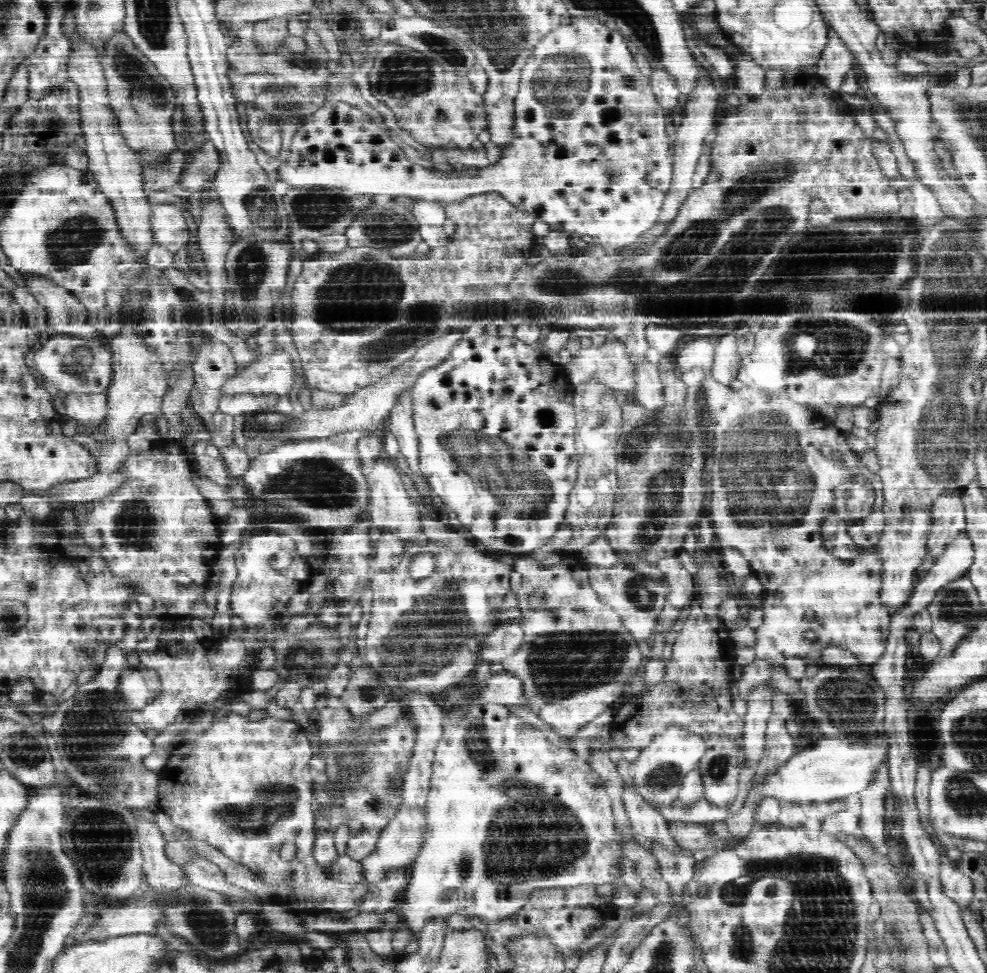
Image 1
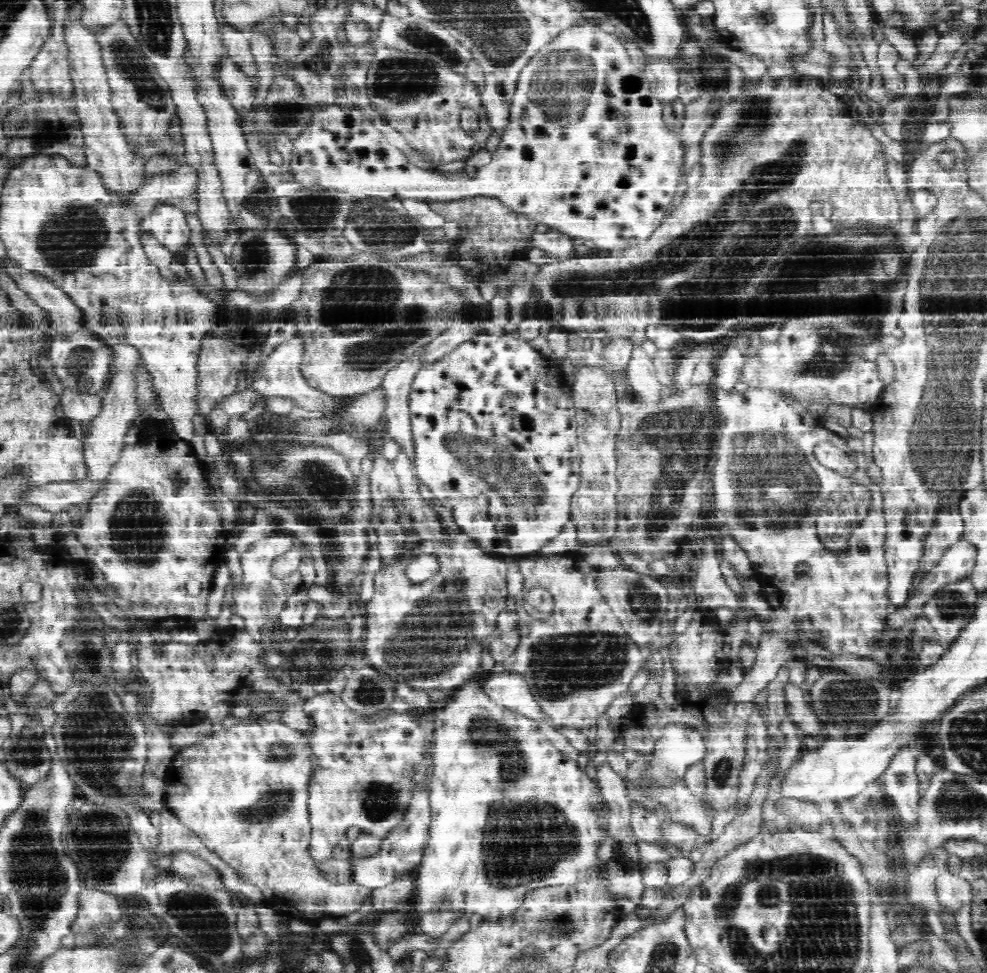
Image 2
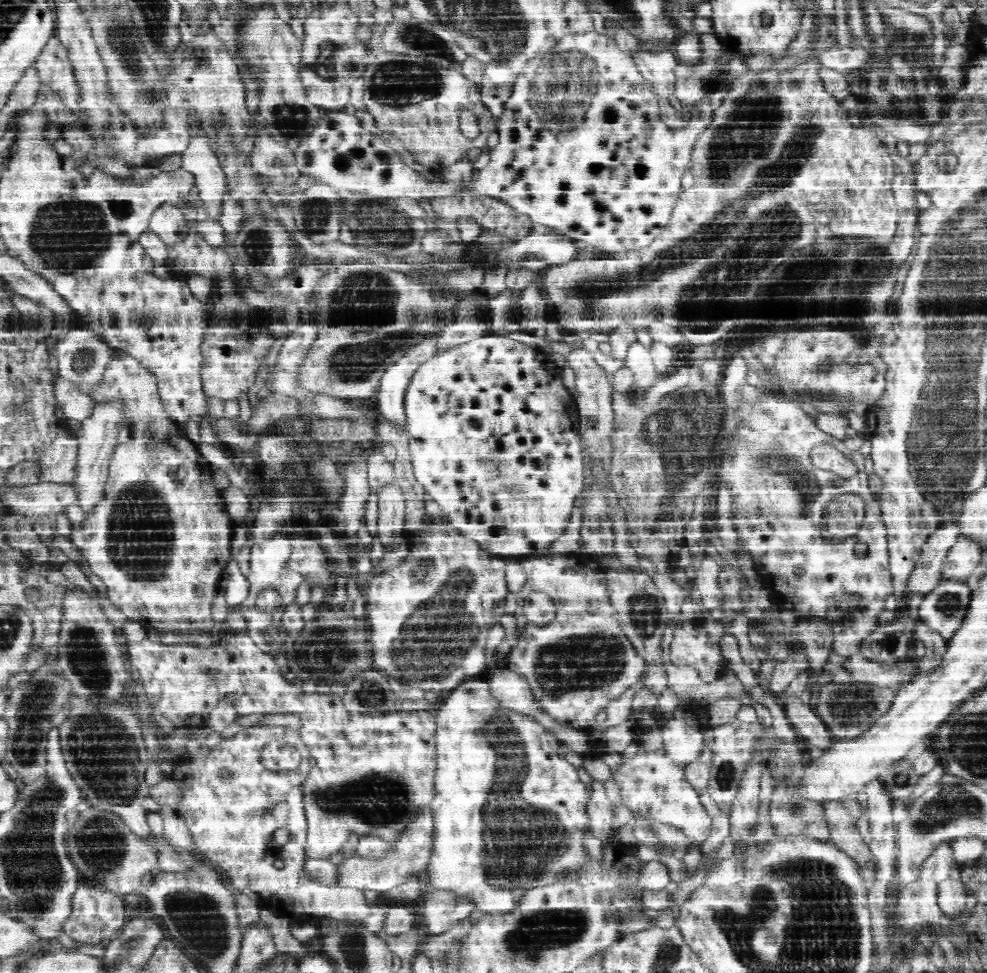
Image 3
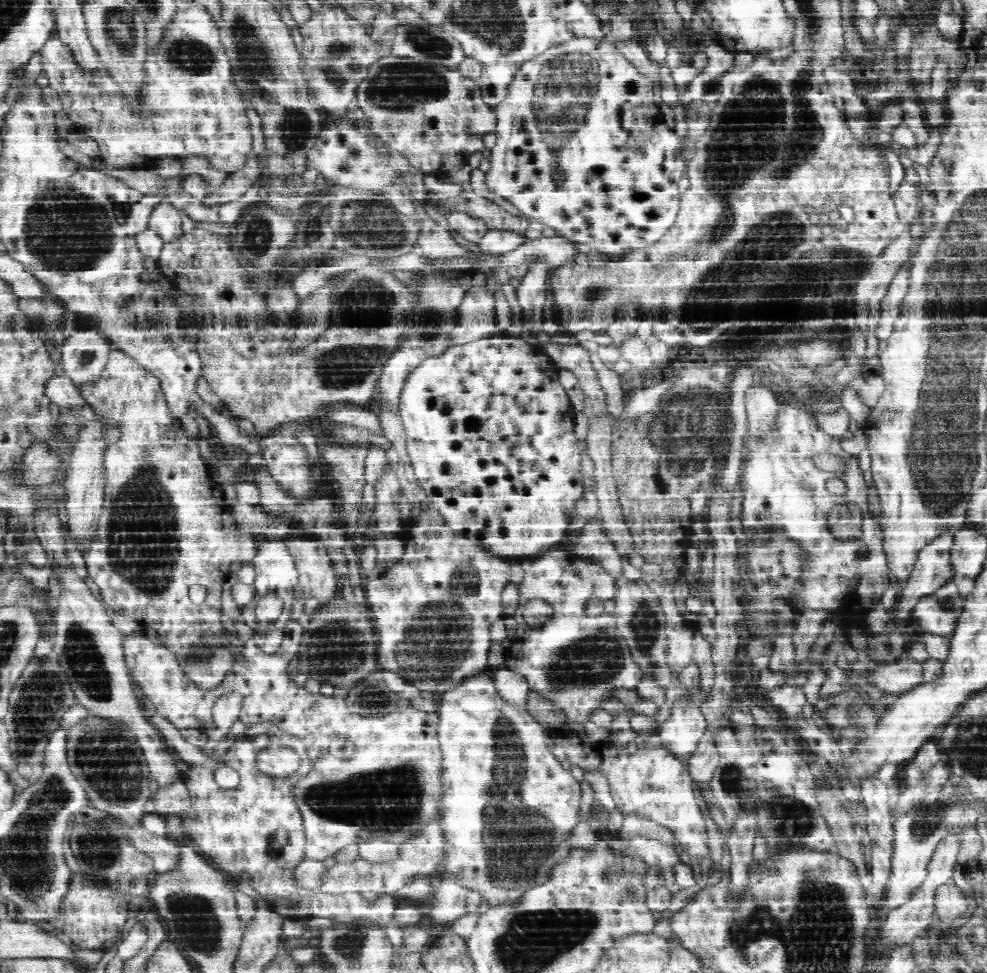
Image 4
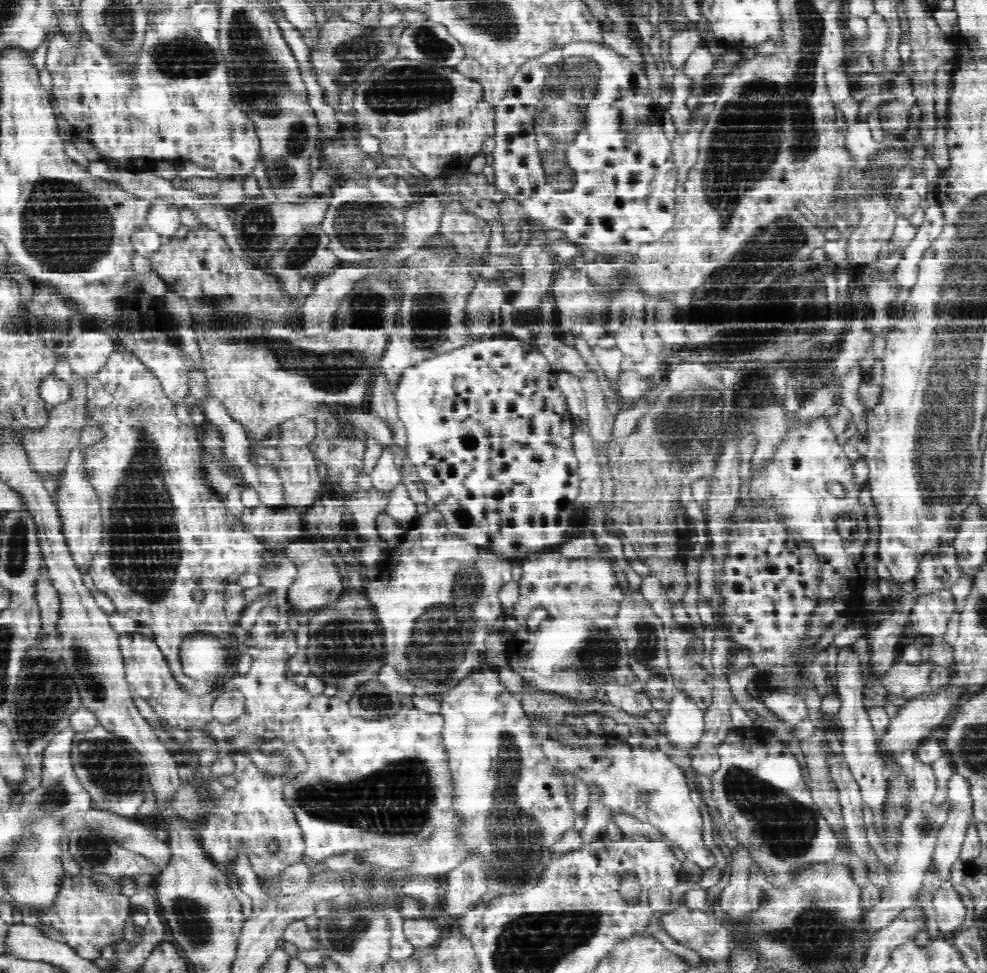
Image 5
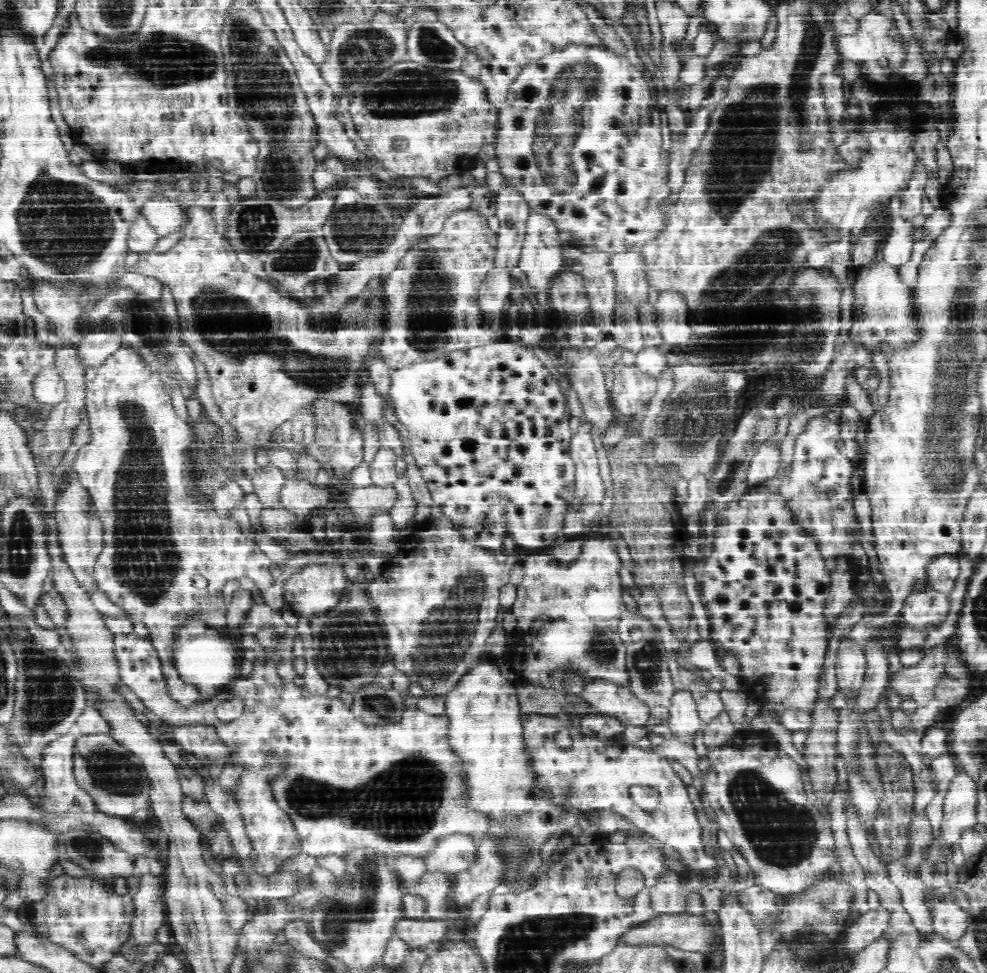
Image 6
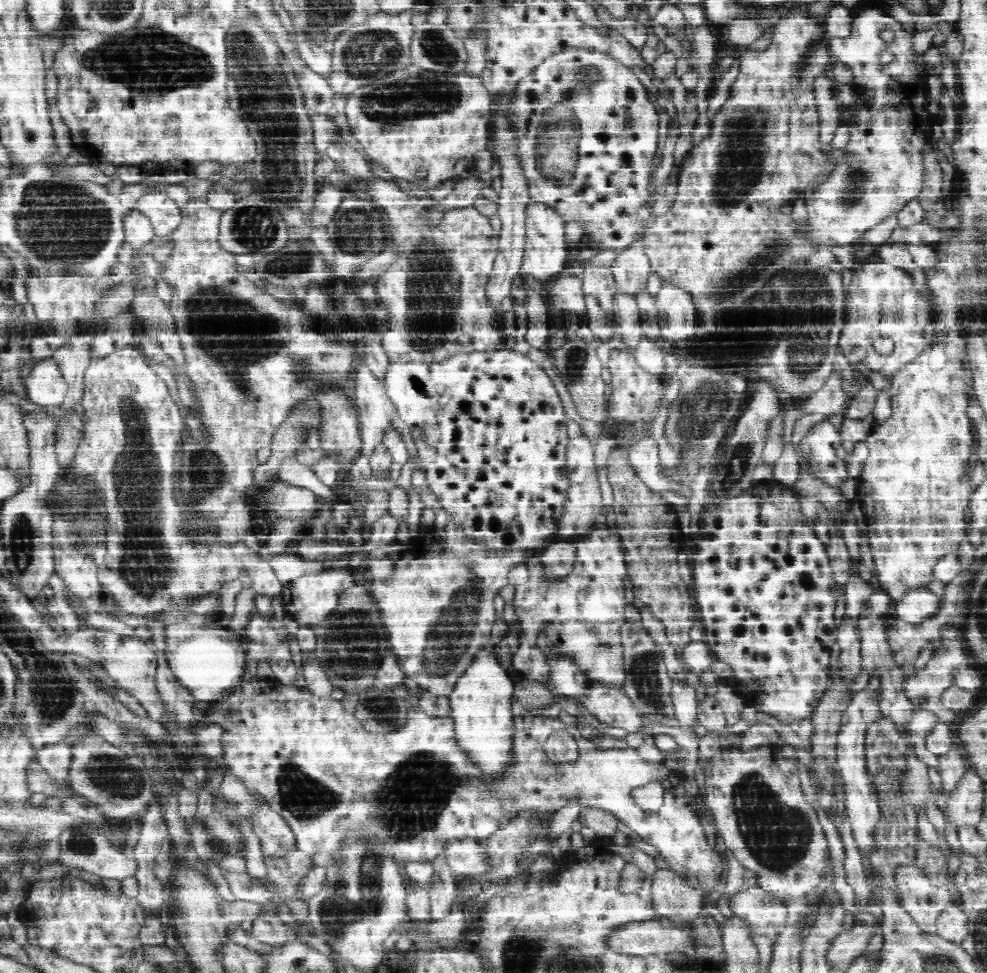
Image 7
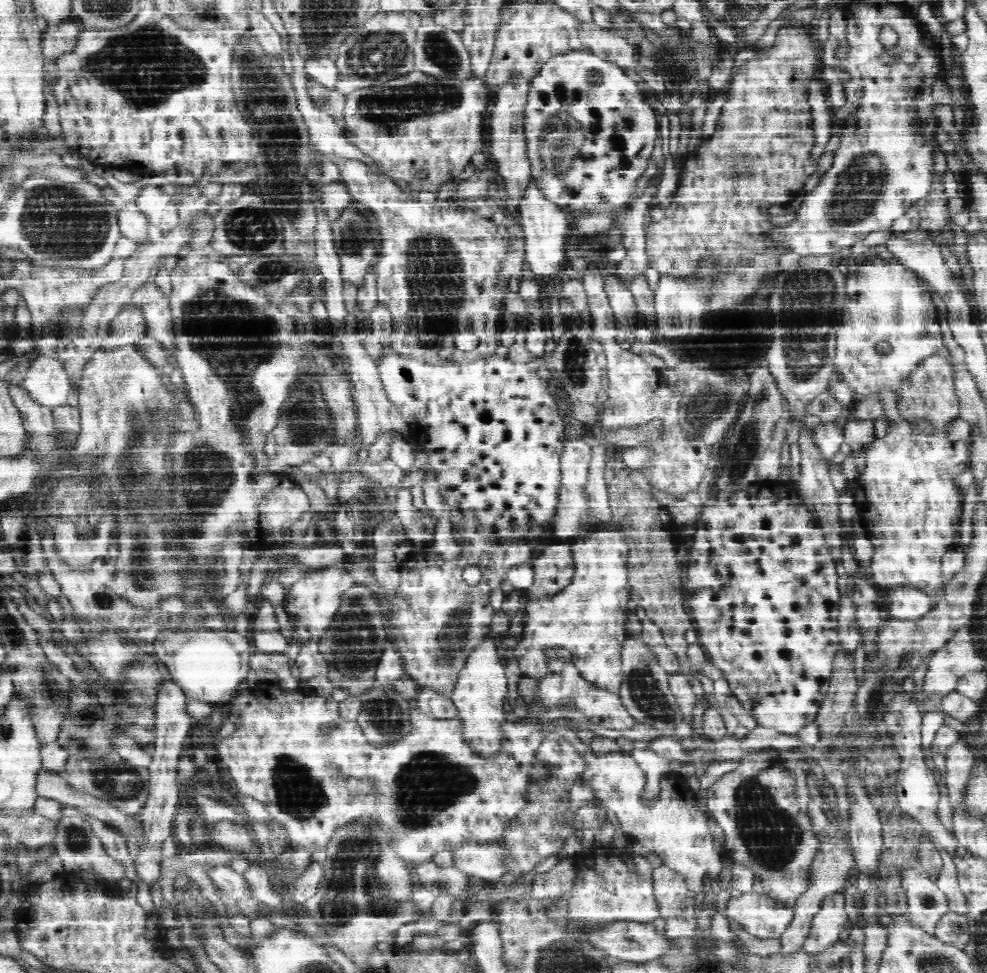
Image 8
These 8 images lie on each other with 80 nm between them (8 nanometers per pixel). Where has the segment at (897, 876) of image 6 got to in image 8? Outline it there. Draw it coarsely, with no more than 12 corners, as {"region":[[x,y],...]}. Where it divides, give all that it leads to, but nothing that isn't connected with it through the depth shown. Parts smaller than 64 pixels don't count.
{"region":[[918,867],[904,869],[910,921],[935,935],[950,909],[946,894]]}

